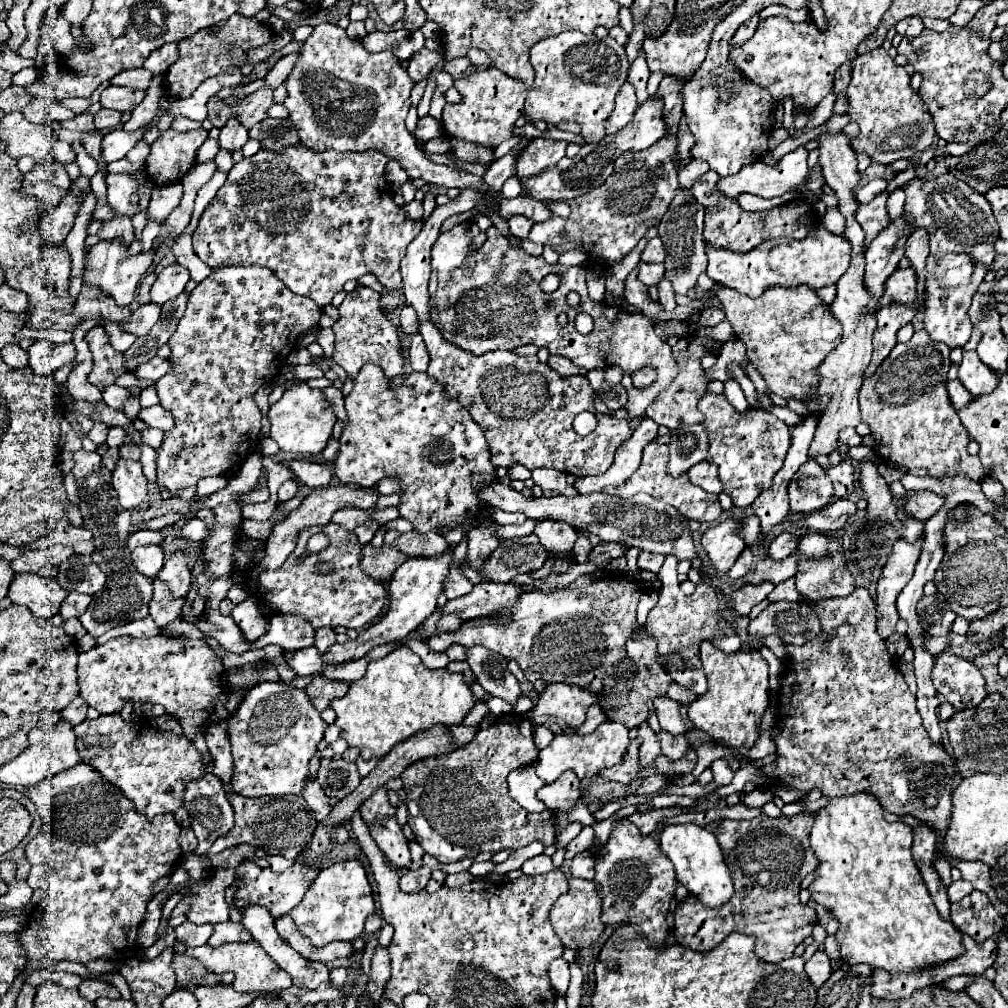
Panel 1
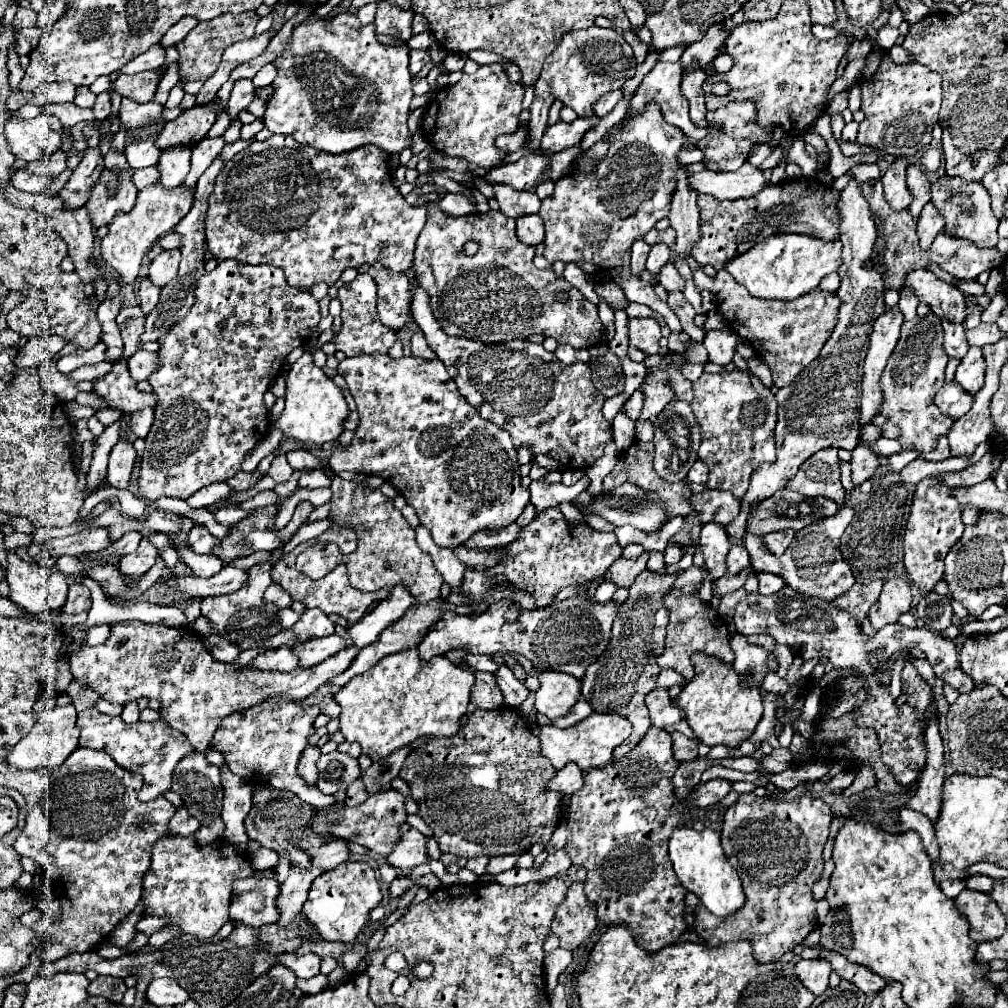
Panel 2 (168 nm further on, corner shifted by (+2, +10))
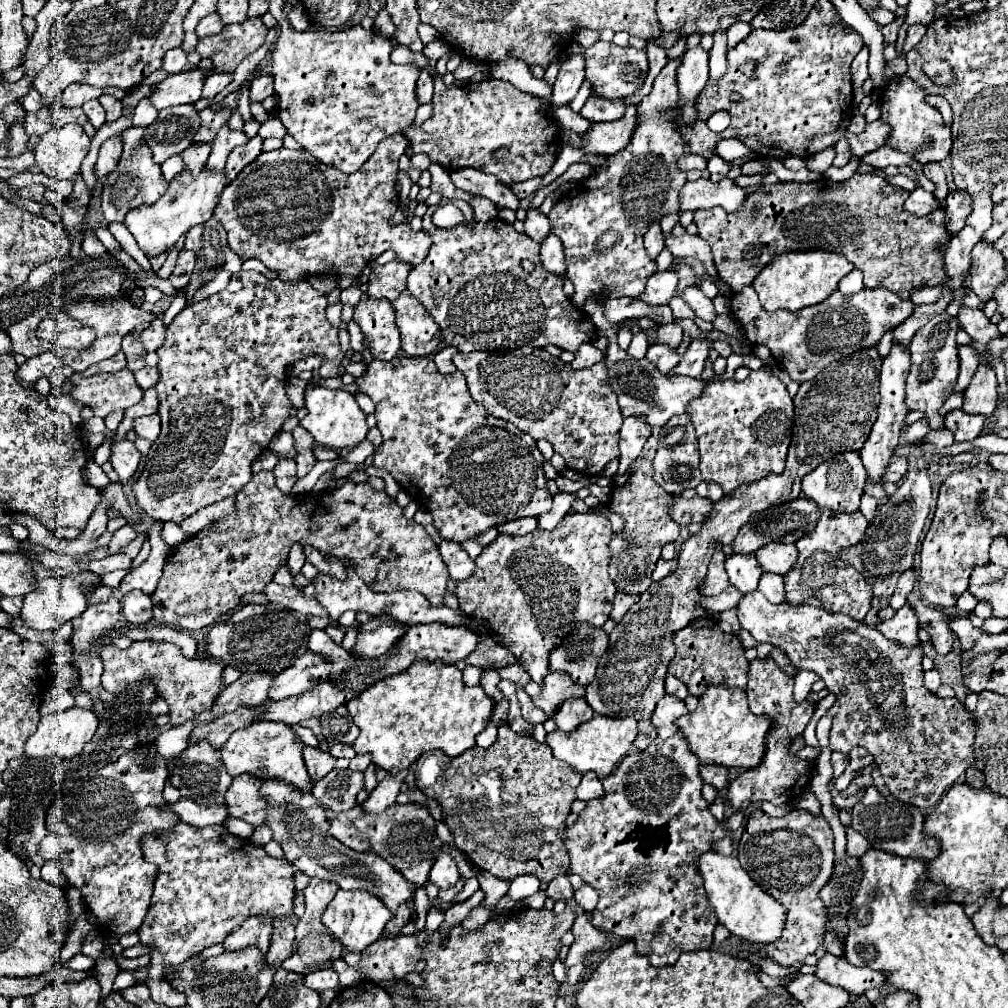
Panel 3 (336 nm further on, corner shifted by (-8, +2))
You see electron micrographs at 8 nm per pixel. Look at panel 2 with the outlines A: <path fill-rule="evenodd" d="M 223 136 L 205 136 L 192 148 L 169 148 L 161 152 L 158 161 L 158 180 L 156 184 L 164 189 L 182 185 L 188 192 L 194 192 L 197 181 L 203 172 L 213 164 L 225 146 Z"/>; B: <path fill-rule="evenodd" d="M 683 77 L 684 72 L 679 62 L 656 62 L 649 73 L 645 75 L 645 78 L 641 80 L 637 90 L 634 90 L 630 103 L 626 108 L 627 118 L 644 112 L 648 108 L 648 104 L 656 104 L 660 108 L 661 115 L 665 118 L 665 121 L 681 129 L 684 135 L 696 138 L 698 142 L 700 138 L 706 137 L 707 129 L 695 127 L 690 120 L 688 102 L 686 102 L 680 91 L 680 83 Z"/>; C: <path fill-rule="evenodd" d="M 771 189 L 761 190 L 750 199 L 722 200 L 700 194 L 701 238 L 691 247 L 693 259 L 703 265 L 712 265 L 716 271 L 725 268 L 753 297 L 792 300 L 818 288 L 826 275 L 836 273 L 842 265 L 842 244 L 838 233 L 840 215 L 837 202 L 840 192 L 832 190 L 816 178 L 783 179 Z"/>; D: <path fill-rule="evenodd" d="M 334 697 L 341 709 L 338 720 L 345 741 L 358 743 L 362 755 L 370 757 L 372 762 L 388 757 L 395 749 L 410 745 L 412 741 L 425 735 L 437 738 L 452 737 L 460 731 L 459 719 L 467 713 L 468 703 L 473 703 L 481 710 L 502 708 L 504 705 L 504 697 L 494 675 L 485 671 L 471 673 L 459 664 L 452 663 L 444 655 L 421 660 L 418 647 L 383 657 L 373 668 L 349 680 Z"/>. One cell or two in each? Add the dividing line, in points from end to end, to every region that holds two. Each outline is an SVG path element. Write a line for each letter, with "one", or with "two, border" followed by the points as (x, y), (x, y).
A: two, border (191, 148), (189, 170), (184, 176), (182, 184)
B: one
C: two, border (839, 238), (825, 240), (814, 235), (788, 232), (772, 234), (730, 258), (724, 267)
D: two, border (474, 673), (474, 682), (469, 693), (470, 702)

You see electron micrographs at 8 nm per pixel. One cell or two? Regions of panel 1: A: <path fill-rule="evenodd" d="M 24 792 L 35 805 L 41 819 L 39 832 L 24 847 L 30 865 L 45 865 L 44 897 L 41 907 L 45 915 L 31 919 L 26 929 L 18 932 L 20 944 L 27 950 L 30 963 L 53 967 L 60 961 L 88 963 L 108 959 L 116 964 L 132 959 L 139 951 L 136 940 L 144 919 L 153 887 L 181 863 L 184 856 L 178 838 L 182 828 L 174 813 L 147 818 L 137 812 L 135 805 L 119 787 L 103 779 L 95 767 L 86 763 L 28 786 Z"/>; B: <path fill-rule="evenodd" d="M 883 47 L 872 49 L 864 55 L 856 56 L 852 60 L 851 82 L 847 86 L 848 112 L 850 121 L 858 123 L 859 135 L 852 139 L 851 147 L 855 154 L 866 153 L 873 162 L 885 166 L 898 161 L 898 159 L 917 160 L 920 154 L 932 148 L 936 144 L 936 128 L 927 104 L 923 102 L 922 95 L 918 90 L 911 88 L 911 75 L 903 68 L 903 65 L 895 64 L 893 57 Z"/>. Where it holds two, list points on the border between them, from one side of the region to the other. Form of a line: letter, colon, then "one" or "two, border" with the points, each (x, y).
A: one
B: one

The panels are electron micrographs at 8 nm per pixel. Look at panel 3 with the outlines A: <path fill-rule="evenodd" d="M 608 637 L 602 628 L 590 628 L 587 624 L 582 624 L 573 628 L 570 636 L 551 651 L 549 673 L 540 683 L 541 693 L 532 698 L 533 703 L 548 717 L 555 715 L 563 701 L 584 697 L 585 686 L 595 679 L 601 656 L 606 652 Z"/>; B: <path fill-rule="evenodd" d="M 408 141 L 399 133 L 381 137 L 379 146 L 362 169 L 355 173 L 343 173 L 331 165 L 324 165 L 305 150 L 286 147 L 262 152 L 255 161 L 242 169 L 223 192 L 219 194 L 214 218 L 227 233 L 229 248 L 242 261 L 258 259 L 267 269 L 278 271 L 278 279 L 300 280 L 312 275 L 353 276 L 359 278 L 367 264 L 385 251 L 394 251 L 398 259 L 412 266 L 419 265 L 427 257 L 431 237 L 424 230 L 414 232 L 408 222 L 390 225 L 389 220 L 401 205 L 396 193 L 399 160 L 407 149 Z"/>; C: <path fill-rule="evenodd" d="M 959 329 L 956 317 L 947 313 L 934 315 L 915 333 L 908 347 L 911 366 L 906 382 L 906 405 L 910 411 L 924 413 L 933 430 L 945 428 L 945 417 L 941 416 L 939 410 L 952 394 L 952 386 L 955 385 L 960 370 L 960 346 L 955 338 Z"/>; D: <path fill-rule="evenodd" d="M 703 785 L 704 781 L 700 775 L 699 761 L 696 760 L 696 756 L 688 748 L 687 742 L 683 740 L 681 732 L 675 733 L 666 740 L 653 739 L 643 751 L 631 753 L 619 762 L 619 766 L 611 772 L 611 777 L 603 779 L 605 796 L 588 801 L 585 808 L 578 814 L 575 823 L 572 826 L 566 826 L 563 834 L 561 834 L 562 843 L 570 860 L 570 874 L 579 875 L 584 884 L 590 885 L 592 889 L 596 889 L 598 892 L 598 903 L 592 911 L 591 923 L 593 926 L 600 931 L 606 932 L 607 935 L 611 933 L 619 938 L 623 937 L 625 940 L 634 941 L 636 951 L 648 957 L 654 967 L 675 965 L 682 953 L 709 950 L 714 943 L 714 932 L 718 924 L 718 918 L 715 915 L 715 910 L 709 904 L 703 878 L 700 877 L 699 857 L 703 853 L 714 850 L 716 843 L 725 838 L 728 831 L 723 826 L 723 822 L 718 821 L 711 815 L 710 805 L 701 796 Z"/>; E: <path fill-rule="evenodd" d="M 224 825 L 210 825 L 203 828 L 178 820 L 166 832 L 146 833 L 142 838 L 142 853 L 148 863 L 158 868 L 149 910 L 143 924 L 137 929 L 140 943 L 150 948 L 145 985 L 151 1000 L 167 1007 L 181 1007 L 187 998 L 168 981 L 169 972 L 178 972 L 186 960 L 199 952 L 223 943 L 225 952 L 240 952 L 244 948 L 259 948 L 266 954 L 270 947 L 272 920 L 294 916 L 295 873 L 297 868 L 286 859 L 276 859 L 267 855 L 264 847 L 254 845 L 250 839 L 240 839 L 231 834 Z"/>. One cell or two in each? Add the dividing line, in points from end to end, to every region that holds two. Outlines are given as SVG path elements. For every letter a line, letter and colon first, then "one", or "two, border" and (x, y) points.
A: two, border (549, 672), (552, 670), (563, 671), (584, 686)
B: one
C: one
D: one
E: two, border (271, 920), (266, 915), (249, 916), (223, 942)

